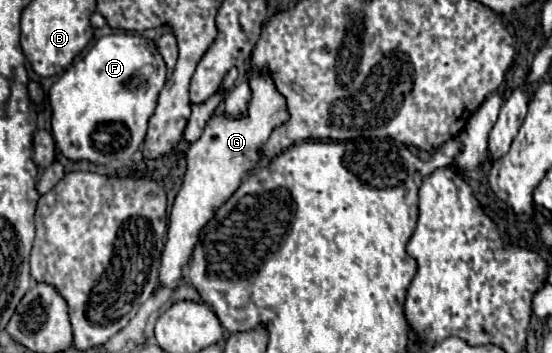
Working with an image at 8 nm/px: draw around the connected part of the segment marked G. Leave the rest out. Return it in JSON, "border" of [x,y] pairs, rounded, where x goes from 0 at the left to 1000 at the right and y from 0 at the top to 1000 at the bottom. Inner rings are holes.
{"border":[[[471,210],[453,221],[457,283],[449,295],[446,334],[417,340],[409,329],[384,329],[366,374],[366,385],[344,408],[337,431],[341,482],[333,493],[333,516],[315,567],[315,589],[304,635],[304,680],[293,714],[290,754],[290,805],[304,816],[319,816],[330,793],[330,765],[341,754],[341,731],[348,720],[348,697],[355,691],[359,657],[384,618],[388,595],[399,589],[435,527],[442,499],[460,476],[471,453],[467,419],[486,397],[489,374],[522,340],[522,317],[514,312],[514,278],[500,266],[500,244],[493,244],[493,221],[486,210]]]}

